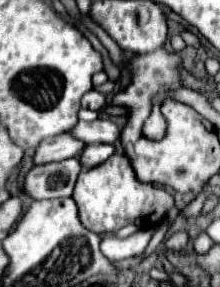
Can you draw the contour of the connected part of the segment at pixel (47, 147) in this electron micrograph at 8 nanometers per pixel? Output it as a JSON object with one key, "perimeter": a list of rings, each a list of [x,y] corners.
{"perimeter":[[[64,132],[60,136],[54,136],[52,140],[40,142],[40,146],[36,148],[34,164],[58,162],[58,160],[66,160],[66,158],[72,158],[72,156],[80,156],[84,146],[86,144],[82,140],[78,140],[70,132]]]}

